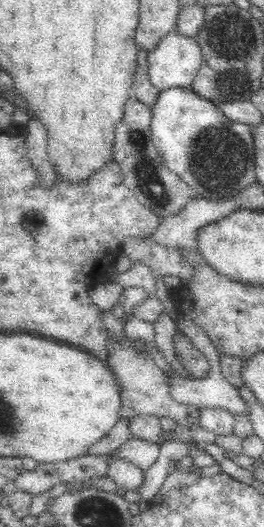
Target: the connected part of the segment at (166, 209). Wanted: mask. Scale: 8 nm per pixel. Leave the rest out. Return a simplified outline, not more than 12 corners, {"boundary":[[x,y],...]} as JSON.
{"boundary":[[130,95],[114,160],[142,206],[176,216],[197,195],[159,158],[152,108]]}

